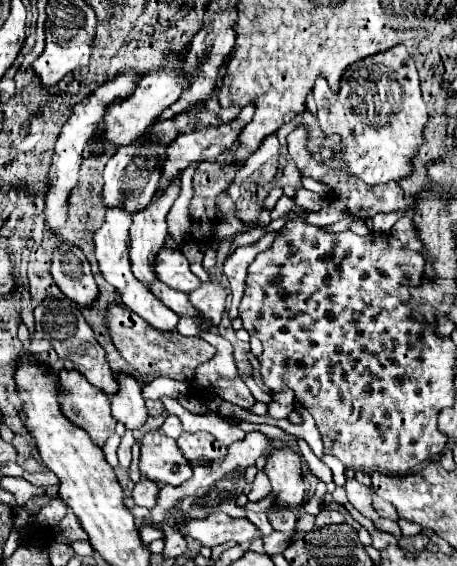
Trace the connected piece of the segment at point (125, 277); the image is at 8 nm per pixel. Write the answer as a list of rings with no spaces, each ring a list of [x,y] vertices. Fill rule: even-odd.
[[[112,208],[112,212],[106,212],[104,224],[102,228],[94,234],[94,244],[96,244],[96,260],[98,260],[98,268],[100,274],[104,276],[104,280],[116,288],[116,292],[120,294],[122,302],[136,312],[140,318],[144,318],[152,328],[156,330],[174,330],[178,324],[178,316],[164,306],[156,296],[152,296],[152,292],[148,292],[148,288],[136,280],[136,276],[130,270],[130,260],[128,260],[128,230],[130,230],[130,222],[132,216],[124,216],[124,212],[120,212],[118,208]]]

